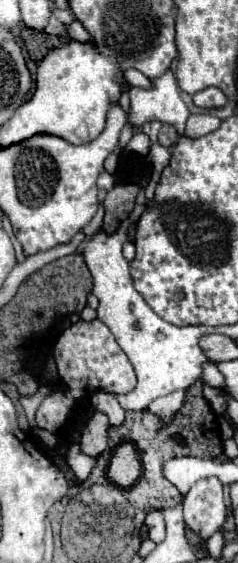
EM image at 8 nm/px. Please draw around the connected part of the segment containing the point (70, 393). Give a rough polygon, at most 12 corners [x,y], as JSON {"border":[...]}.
{"border":[[98,319],[70,325],[54,345],[64,387],[36,425],[64,427],[92,393],[122,395],[136,371]]}

